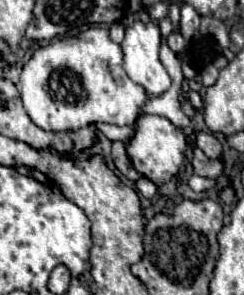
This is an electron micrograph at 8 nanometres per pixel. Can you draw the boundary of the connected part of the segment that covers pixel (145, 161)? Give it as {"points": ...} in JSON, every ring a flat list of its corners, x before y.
{"points":[[147,113,139,115,137,129,135,129,133,137,127,141,127,155,129,155,131,163,133,163,133,167,143,177,153,181,155,185,167,183,167,181,171,181,177,175,177,171,181,169,183,159,185,159,185,149,187,149,187,139,181,133,181,129,177,129,165,117,147,115]]}

